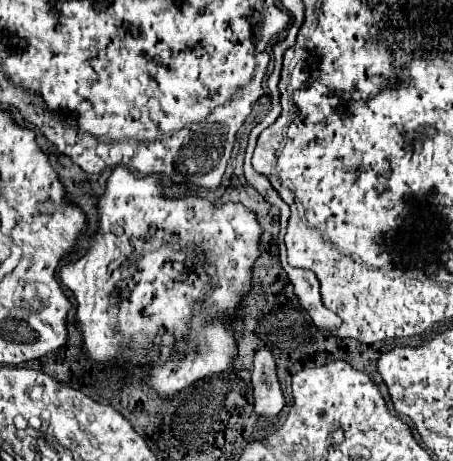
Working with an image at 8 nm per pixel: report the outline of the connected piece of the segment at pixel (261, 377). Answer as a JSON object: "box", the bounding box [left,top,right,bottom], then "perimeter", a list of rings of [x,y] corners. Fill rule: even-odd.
{"box":[253,349,285,417],"perimeter":[[[259,349],[253,355],[253,397],[255,397],[255,411],[263,417],[275,417],[283,405],[285,397],[281,393],[277,375],[275,375],[275,361],[271,351]]]}

